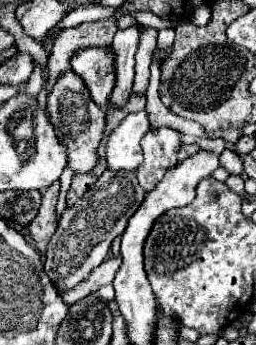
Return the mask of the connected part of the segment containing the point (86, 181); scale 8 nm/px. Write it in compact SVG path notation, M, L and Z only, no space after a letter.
M99 145L97 149L99 149L97 165L91 171L87 171L87 173L73 175L73 181L71 181L71 187L69 187L69 193L67 193L67 205L73 205L105 171L105 145Z

